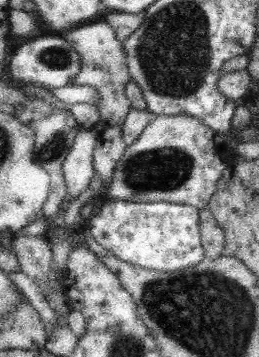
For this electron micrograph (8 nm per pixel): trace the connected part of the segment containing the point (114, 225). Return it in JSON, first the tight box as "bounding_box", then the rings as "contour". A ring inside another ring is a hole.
{"bounding_box":[89,199,205,271],"contour":[[[102,199],[89,219],[89,235],[106,253],[153,271],[193,267],[205,259],[201,248],[198,209],[165,201],[131,202]]]}

